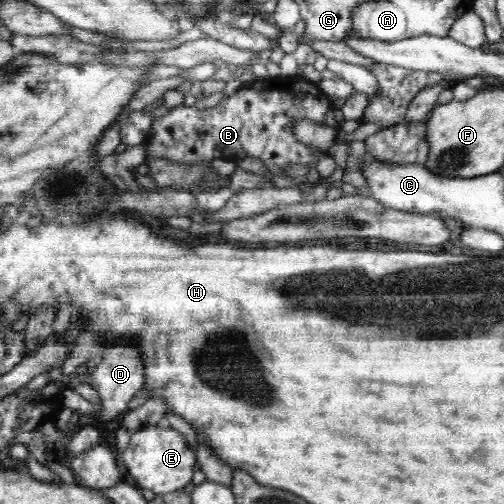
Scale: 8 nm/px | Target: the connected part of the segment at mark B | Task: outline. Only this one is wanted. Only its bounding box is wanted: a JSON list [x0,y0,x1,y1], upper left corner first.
[148,75,332,174]

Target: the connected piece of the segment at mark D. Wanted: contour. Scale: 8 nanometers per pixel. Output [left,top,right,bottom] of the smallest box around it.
[91,348,144,420]

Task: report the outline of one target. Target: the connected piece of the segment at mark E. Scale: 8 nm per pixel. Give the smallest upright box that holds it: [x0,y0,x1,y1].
[119,423,198,495]

